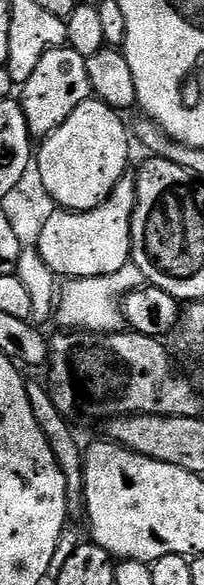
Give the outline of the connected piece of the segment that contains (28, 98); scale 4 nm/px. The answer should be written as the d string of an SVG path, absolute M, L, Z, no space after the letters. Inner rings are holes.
M67 45L55 47L38 61L38 69L30 73L30 77L22 84L21 93L18 95L20 108L24 111L28 131L33 137L43 137L54 133L82 101L93 98L90 76L86 73L86 58L80 55L73 47Z

